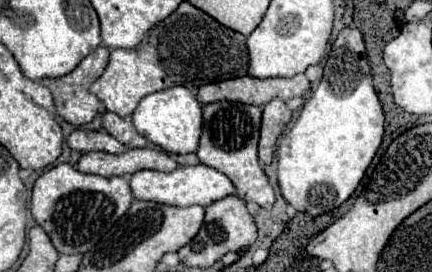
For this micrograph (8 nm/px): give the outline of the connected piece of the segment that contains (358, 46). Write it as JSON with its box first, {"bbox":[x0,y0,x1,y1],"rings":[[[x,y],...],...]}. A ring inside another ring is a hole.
{"bbox":[278,26,384,216],"rings":[[[348,26],[338,34],[338,38],[330,48],[320,86],[304,104],[296,124],[288,130],[288,134],[280,136],[278,184],[284,200],[290,206],[294,206],[298,212],[306,212],[310,216],[320,216],[324,212],[338,208],[342,202],[346,202],[352,196],[352,192],[360,184],[366,168],[370,166],[376,150],[382,143],[383,135],[384,112],[378,94],[372,86],[372,74],[366,60],[364,40],[358,28]]]}

